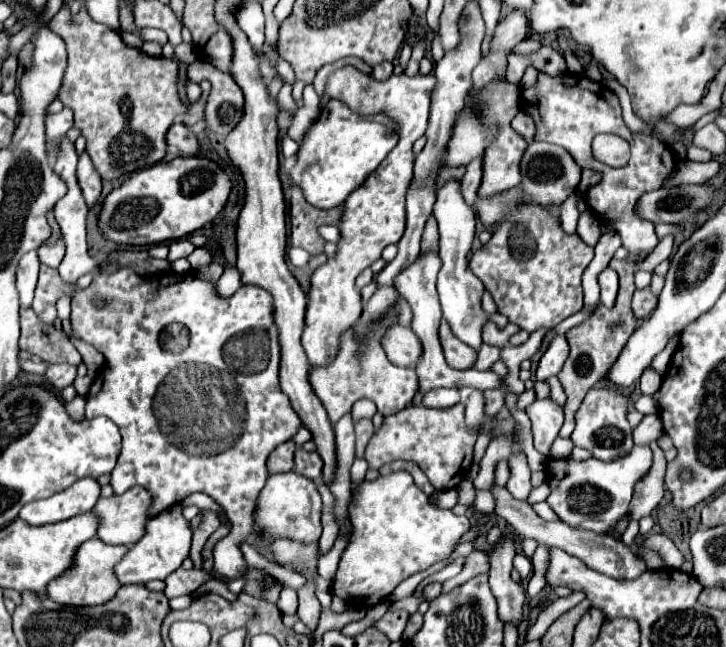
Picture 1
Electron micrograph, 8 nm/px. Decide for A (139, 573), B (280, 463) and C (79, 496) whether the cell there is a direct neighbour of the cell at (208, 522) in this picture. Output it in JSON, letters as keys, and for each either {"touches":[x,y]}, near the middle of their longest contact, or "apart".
{"A":{"touches":[190,543]},"B":"apart","C":"apart"}

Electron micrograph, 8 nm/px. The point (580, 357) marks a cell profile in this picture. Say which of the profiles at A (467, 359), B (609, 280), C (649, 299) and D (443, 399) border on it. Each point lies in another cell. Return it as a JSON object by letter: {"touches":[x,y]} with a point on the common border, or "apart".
{"A":"apart","B":{"touches":[617,290]},"C":{"touches":[632,308]},"D":"apart"}

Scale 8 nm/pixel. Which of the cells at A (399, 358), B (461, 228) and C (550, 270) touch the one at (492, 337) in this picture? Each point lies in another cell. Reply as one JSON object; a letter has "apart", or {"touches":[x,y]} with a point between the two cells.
{"A":"apart","B":{"touches":[494,323]},"C":{"touches":[515,324]}}

